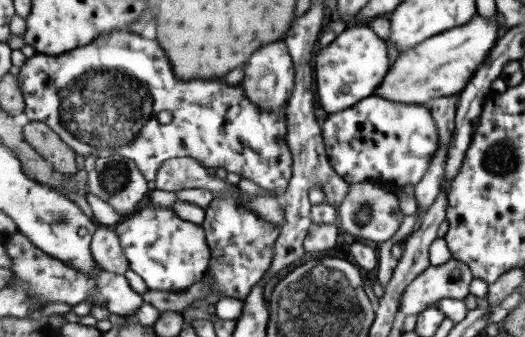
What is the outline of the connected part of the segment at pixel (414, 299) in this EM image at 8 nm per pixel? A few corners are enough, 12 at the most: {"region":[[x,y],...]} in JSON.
{"region":[[454,257],[406,288],[400,310],[418,317],[432,302],[466,299],[471,267]]}

